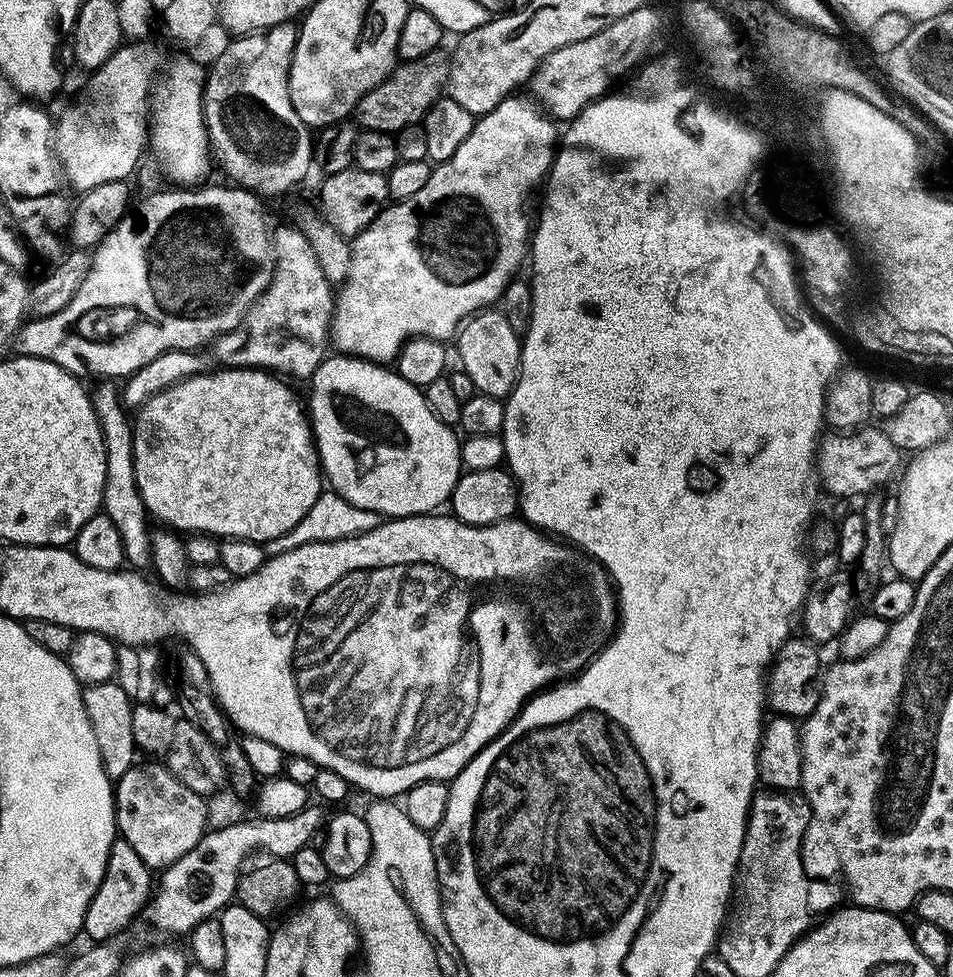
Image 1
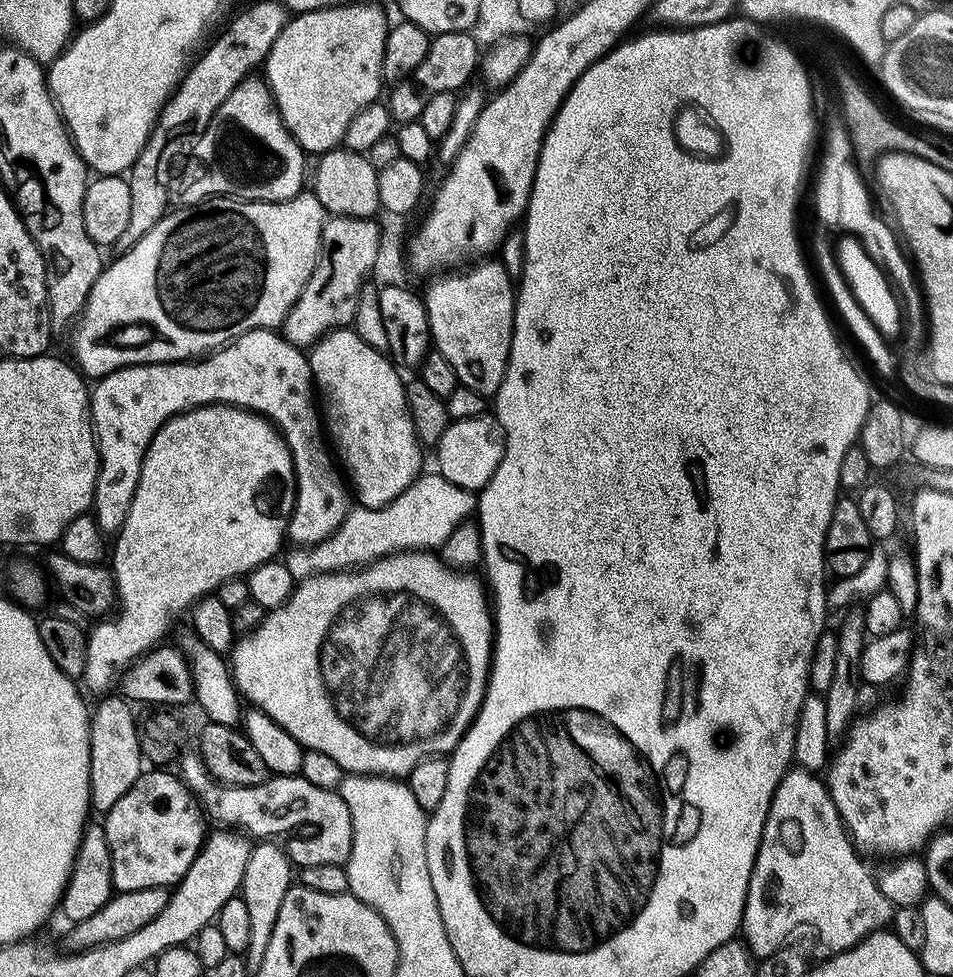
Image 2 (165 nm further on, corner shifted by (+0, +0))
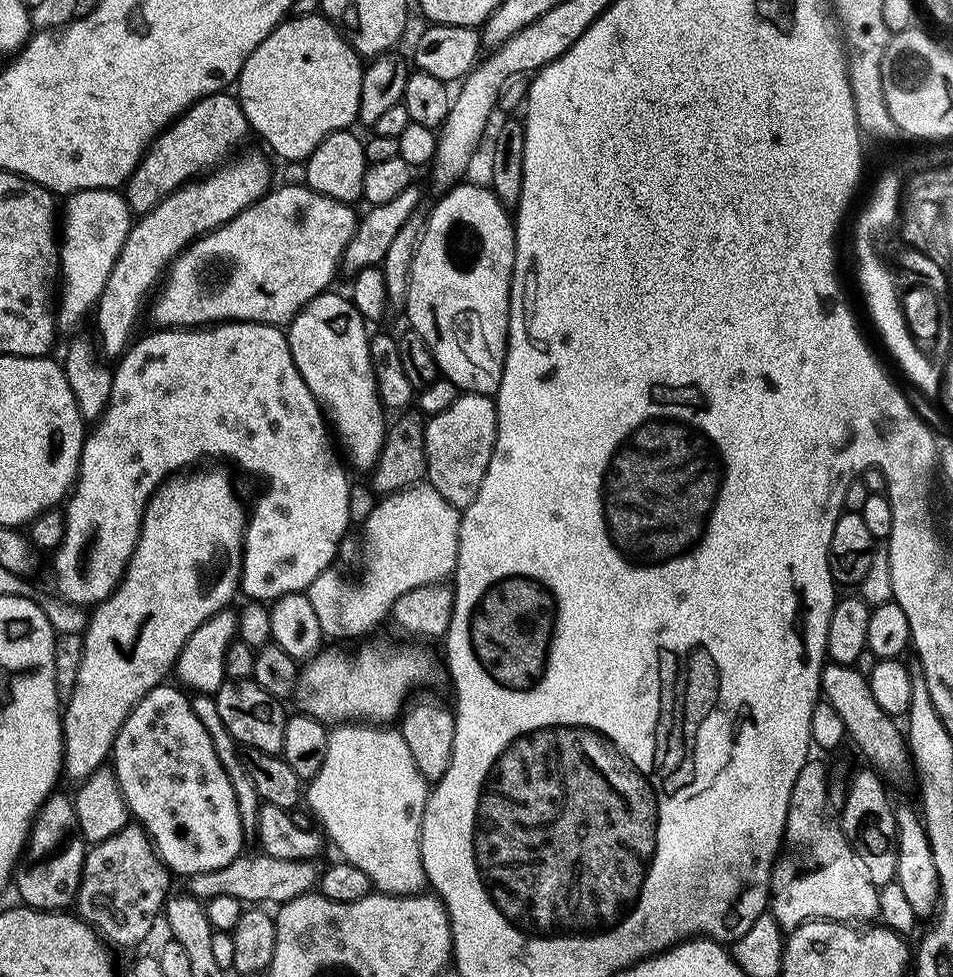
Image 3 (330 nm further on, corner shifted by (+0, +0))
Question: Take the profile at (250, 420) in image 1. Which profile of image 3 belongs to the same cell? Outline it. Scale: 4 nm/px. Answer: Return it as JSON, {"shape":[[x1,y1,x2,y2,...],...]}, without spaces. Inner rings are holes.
{"shape":[[196,472,191,474,177,474,169,476,163,484,157,488,147,506,144,507,144,516,140,519,140,537,136,543,136,548,132,552,132,557,128,559,128,565,124,567,124,577,121,578,118,587,105,598,101,604,95,605,91,609,88,618,88,628,82,634,84,637,84,649,82,650,82,666,78,666,78,682,74,682,74,694,63,705,62,727,64,730,64,763,62,772,65,777,83,782,89,780,94,774,94,770,105,767,106,761,112,755,112,743,116,741,118,730,122,722,132,713,132,708,150,690,160,687,169,679,173,671,177,658,180,656,182,646,202,626,202,622,209,620,215,612,223,612,229,607,232,595,237,595,240,587,240,561,244,551,244,526,246,523,246,508,236,501,236,496,232,493,232,488,228,485,228,476,224,472]]}

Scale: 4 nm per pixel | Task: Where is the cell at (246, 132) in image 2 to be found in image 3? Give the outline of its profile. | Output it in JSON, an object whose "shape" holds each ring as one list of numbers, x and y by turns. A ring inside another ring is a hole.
{"shape":[[244,152,235,156,225,159,203,178,175,188,128,229,126,242,94,309,96,328,100,331,98,348,103,355,105,352,108,356,119,358,128,351,134,340,132,331,136,328,136,319,144,308,144,299,152,283,165,275,166,269,187,245,197,236,212,232,232,220,269,191,272,176,274,180,274,168,268,165,267,158,260,152]]}

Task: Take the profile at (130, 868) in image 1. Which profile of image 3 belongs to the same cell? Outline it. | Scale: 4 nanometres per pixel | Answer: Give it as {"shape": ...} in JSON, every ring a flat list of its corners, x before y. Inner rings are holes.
{"shape":[[54,790,37,812,29,832,29,843,14,869,14,892,16,888,27,907,45,912,67,909,75,901,86,855,85,841,71,834,77,829,75,803,60,791]]}

